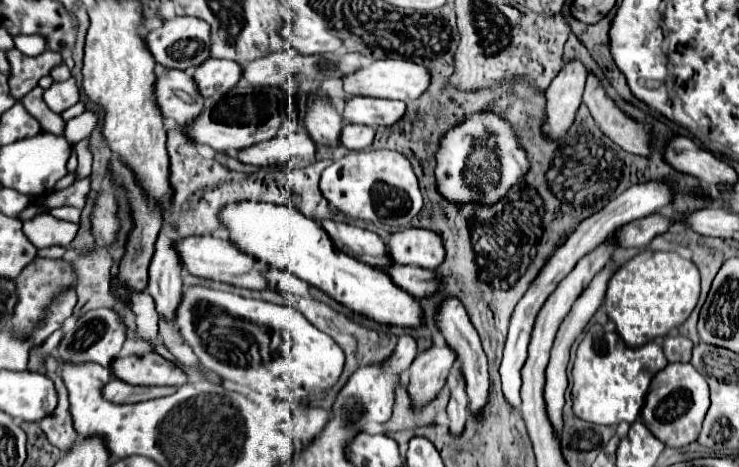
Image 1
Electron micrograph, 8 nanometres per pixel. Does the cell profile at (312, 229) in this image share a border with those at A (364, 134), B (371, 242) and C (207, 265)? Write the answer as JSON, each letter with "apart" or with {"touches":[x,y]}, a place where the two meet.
{"A":"apart","B":{"touches":[347,253]},"C":{"touches":[242,250]}}

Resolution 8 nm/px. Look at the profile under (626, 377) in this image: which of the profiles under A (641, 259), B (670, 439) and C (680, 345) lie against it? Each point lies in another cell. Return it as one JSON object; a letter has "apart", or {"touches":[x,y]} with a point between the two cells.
{"A":{"touches":[629,345]},"B":{"touches":[648,388]},"C":{"touches":[664,353]}}

